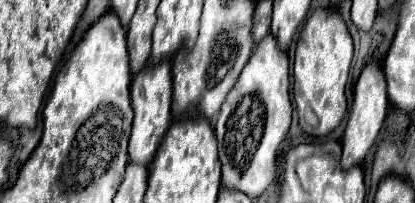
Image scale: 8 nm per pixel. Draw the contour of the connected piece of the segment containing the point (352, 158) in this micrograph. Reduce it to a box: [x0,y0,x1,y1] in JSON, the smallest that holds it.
[341,62,387,170]

